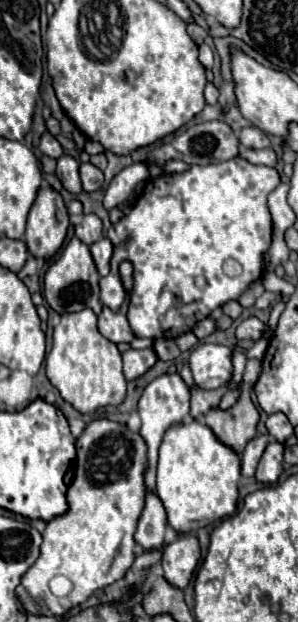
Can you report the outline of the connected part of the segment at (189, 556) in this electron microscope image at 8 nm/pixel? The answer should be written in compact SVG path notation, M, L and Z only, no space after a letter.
M180 533L178 537L180 539L164 547L162 567L164 567L164 579L172 587L186 589L198 567L200 547L198 539L192 533Z

